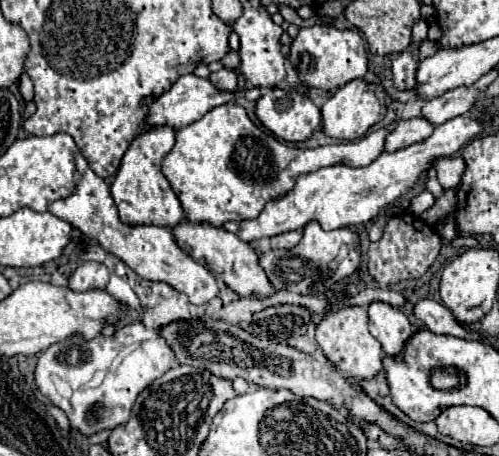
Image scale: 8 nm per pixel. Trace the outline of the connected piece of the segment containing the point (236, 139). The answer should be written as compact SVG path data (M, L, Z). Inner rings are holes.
M229 103L211 109L199 121L175 133L175 147L163 159L163 175L179 197L187 221L223 227L227 221L245 221L257 217L265 203L291 191L299 175L341 163L351 167L369 165L383 153L385 135L389 131L391 125L377 129L359 141L299 149L281 143L273 135L267 135L247 117L243 107Z

